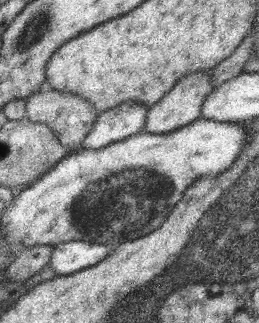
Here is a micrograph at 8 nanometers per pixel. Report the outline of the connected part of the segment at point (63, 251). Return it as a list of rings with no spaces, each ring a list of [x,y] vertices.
[[[71,240],[57,244],[51,250],[51,260],[48,266],[55,276],[77,273],[82,268],[95,266],[97,262],[107,258],[112,248],[91,242]]]

